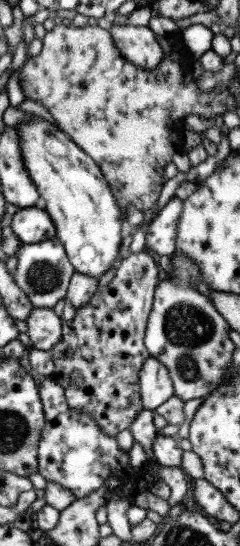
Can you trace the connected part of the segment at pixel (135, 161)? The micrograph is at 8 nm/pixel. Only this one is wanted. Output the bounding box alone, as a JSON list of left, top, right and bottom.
[18,24,223,219]

